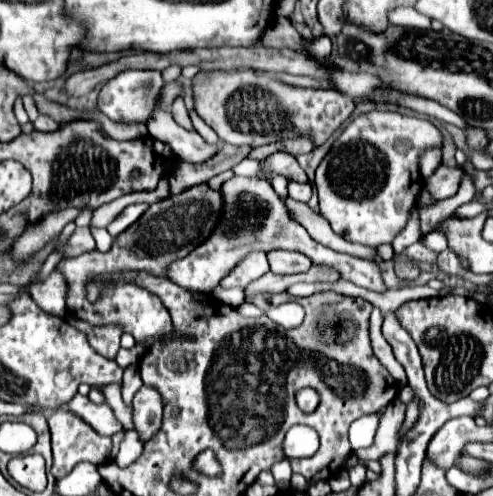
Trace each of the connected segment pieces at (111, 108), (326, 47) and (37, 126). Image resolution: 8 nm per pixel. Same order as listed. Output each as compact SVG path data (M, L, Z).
M126 70L124 74L118 74L116 78L112 78L112 82L106 82L98 94L98 110L102 114L106 114L110 120L114 122L124 122L124 124L148 124L152 112L160 106L158 98L160 98L160 90L162 90L162 74L156 70Z
M324 35L318 38L318 40L312 40L308 44L308 52L312 52L316 58L327 57L332 51L332 41L331 39Z
M38 116L38 120L34 122L34 130L38 130L38 132L54 132L58 128L58 124L52 120L52 118L48 118L48 116Z

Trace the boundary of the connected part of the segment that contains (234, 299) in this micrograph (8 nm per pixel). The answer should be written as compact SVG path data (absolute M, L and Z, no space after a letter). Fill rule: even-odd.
M218 286L212 296L218 300L218 302L224 302L224 304L232 304L232 306L240 306L244 302L244 288L222 288Z

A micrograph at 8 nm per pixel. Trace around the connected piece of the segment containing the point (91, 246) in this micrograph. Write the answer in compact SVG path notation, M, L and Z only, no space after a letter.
M76 228L76 232L68 240L68 248L64 254L66 256L78 256L78 254L92 252L95 248L94 236L92 236L90 228Z

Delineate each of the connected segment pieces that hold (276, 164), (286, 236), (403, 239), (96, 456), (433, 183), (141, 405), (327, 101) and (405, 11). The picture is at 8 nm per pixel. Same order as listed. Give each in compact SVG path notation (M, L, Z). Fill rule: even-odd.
M276 152L276 154L272 154L272 156L266 158L266 164L270 166L270 170L274 170L276 174L286 176L288 180L294 180L294 182L308 182L306 172L300 168L300 164L296 162L296 158L294 158L292 154Z
M234 176L228 182L224 182L224 186L220 190L224 194L226 208L232 208L230 210L232 218L230 220L226 218L224 222L220 222L220 226L216 228L216 234L212 234L212 238L208 238L208 242L200 244L186 258L180 258L166 268L164 278L168 278L170 282L178 284L180 288L192 290L192 292L210 294L218 286L218 282L224 278L224 274L228 274L228 270L232 270L232 266L236 266L236 262L240 262L240 258L244 258L244 254L248 254L252 250L270 252L276 248L284 248L284 250L296 250L296 252L306 254L314 264L336 266L340 270L340 274L344 274L346 280L350 280L358 286L364 286L364 288L380 292L380 294L388 292L388 286L384 284L376 262L340 254L340 252L334 252L334 250L314 242L308 236L306 228L288 216L284 202L280 200L280 196L272 190L272 186L266 180Z
M414 210L412 220L408 220L408 228L404 228L404 230L396 236L396 240L392 242L394 254L400 256L400 254L406 250L406 246L414 244L418 238L420 238L420 230L418 230L418 212Z
M58 408L48 416L48 426L52 432L52 476L62 478L66 476L78 462L90 462L90 464L106 464L110 462L112 452L112 440L108 436L100 436L92 426L88 426L82 418L78 418L74 412L66 408Z
M440 166L430 178L426 178L424 186L434 200L444 200L456 194L460 186L460 176L462 176L462 168Z
M142 386L136 392L132 406L134 406L134 426L136 426L136 432L138 432L140 440L146 442L160 428L162 408L164 408L162 396L154 388Z
M236 70L236 72L198 72L194 76L194 102L198 116L218 134L218 138L232 146L262 146L270 142L284 142L288 138L296 138L300 134L312 134L316 146L324 144L340 124L352 116L356 104L352 98L336 90L308 90L294 88L276 82L270 76L260 76L252 70Z
M396 8L392 10L388 20L392 26L402 26L402 28L418 28L418 30L430 28L430 18L414 8Z

